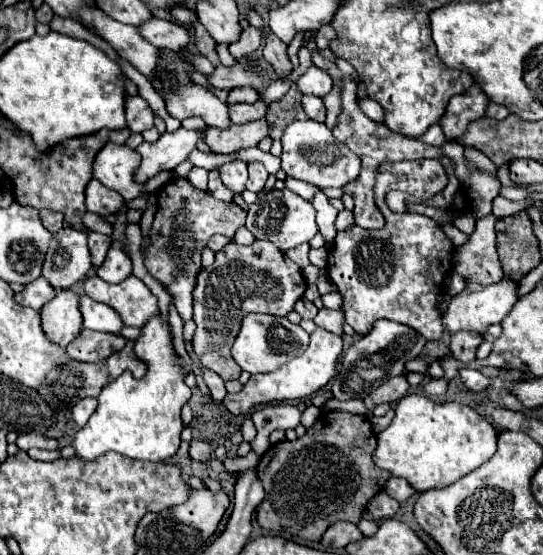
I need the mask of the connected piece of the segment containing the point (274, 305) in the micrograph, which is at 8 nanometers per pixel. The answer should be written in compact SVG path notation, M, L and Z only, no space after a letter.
M254 241L252 245L228 243L216 253L210 267L198 273L194 289L194 353L206 369L218 373L224 381L238 379L242 369L230 355L230 347L238 335L240 321L248 313L272 313L278 317L288 315L296 301L302 299L306 289L300 267L286 257L284 251L276 249L270 241Z

